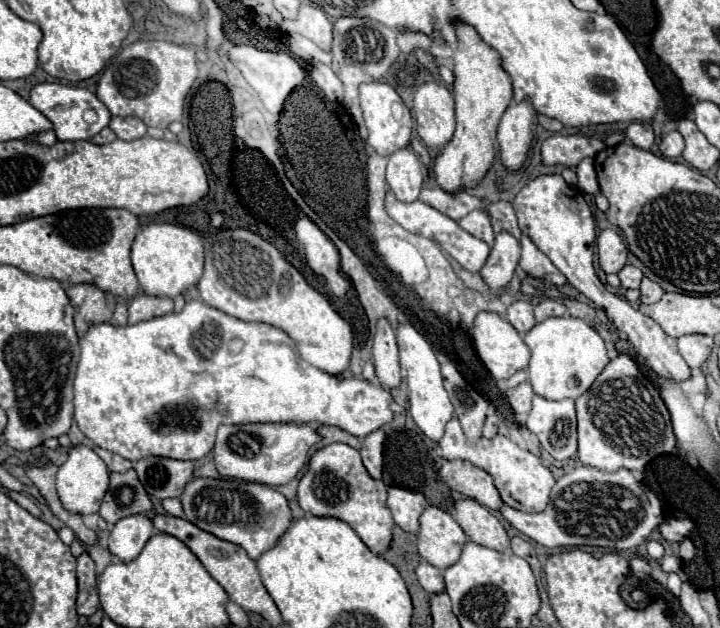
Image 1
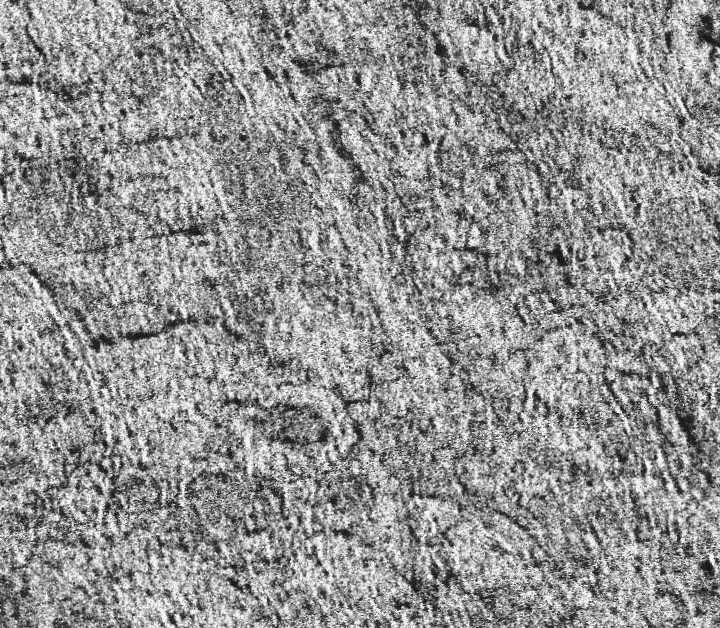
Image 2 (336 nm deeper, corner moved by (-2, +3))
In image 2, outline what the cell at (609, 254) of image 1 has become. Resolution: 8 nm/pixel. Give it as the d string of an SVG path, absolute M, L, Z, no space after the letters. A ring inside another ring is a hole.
M605 227L591 235L587 253L597 259L601 271L615 271L631 257L631 239L621 229Z

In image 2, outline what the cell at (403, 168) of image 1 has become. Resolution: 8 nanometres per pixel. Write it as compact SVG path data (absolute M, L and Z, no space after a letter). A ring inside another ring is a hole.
M405 131L395 143L395 171L409 183L419 181L429 169L427 145L421 133Z

